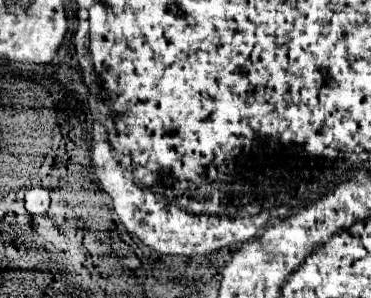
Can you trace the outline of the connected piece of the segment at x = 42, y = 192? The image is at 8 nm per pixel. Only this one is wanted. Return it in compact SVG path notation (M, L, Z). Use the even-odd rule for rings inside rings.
M34 187L26 191L26 211L30 215L44 215L50 205L50 191L44 187Z

